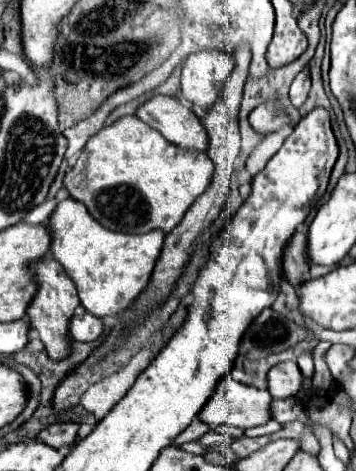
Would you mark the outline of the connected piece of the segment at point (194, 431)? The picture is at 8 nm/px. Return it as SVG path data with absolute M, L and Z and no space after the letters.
M194 417L192 423L176 437L174 445L182 445L182 443L188 443L188 441L194 441L194 439L198 439L200 435L204 435L206 431L210 431L210 427L208 427L206 423L202 423L198 417Z

